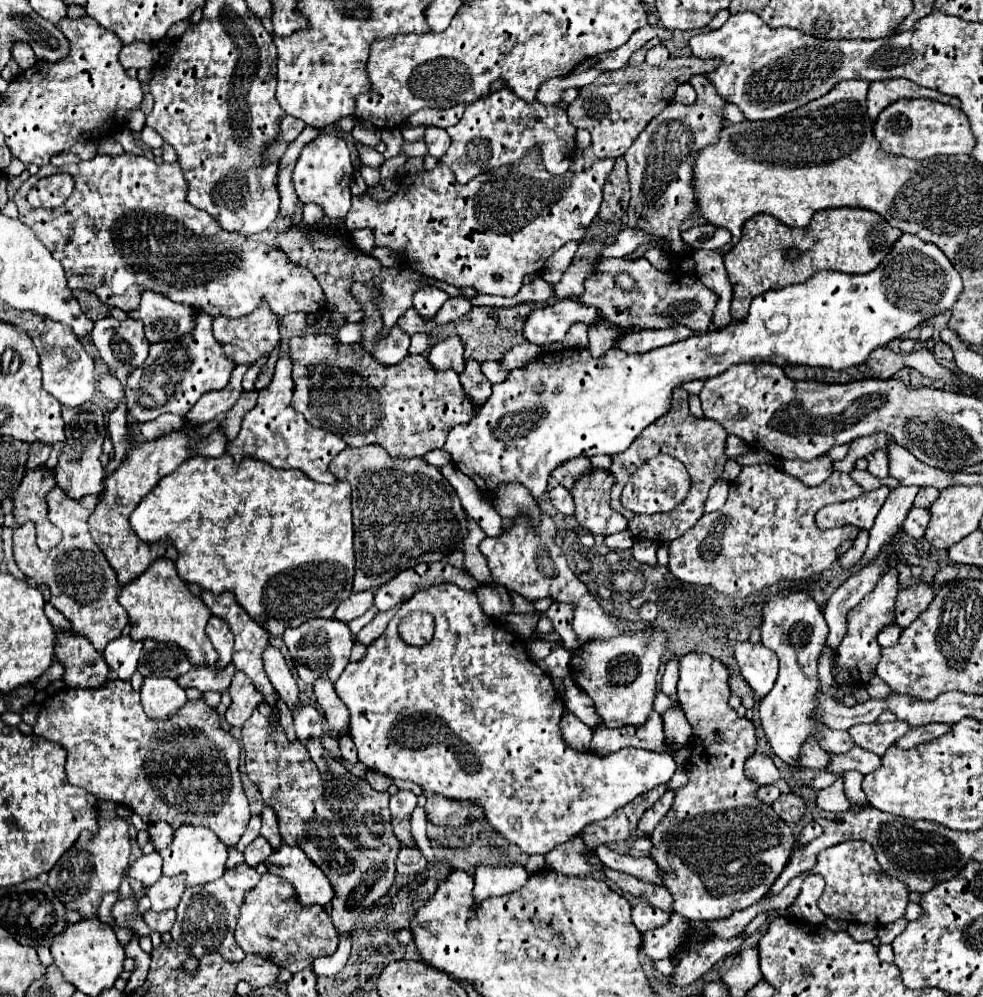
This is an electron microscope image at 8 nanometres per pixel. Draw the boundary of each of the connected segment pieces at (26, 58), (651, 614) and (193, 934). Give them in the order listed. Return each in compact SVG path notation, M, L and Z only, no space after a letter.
M17 42L17 44L13 46L11 54L13 54L13 60L21 66L21 70L27 70L27 68L31 68L31 66L37 62L37 58L35 58L35 54L33 54L33 50L31 50L29 44Z
M647 602L639 608L639 618L643 620L643 622L653 622L659 613L659 608L657 604L653 604L653 602Z
M241 862L235 868L225 870L225 874L211 884L187 888L177 906L177 920L171 928L173 940L179 944L185 944L195 958L201 958L209 952L217 952L229 962L243 960L245 952L237 946L233 932L235 932L237 918L239 918L239 908L243 904L243 896L257 882L259 882L257 870L251 868L249 864Z

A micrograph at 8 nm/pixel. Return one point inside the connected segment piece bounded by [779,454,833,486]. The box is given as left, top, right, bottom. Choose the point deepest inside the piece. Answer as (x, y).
(812, 473)

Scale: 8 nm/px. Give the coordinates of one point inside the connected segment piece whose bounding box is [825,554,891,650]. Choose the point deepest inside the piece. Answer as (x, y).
(850, 593)

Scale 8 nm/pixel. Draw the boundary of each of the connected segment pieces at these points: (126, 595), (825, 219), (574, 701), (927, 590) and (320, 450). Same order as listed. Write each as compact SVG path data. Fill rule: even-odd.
M155 560L137 580L125 584L119 596L121 606L129 614L131 638L133 640L157 640L177 644L189 656L193 666L213 666L217 664L217 650L205 634L205 624L211 618L209 608L199 596L195 596L189 586L177 576L175 564L169 560Z
M861 208L819 210L807 228L795 230L769 214L757 214L745 222L741 240L723 256L733 284L733 304L751 304L755 296L805 282L819 270L867 274L885 258L897 236L901 232L891 228L887 220Z
M565 678L565 706L591 730L597 730L603 726L601 716L597 716L597 710L593 710L593 700L573 682L573 678Z
M923 582L901 590L897 596L897 604L895 604L897 624L901 628L907 628L913 620L917 620L921 612L925 612L925 608L929 608L929 604L933 602L933 596L935 596L933 588Z
M281 356L275 364L275 374L267 388L259 390L259 398L253 410L243 416L239 436L229 442L229 454L235 462L245 458L261 460L273 468L297 468L315 482L337 484L337 478L329 470L329 462L347 446L345 440L329 430L313 428L305 416L301 416L291 406L293 396L293 376L291 376L291 358Z

